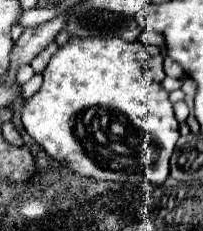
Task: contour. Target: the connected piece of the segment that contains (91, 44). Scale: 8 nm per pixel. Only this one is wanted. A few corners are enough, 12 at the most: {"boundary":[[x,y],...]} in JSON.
{"boundary":[[71,37],[25,131],[97,181],[169,175],[169,93],[141,41]]}

